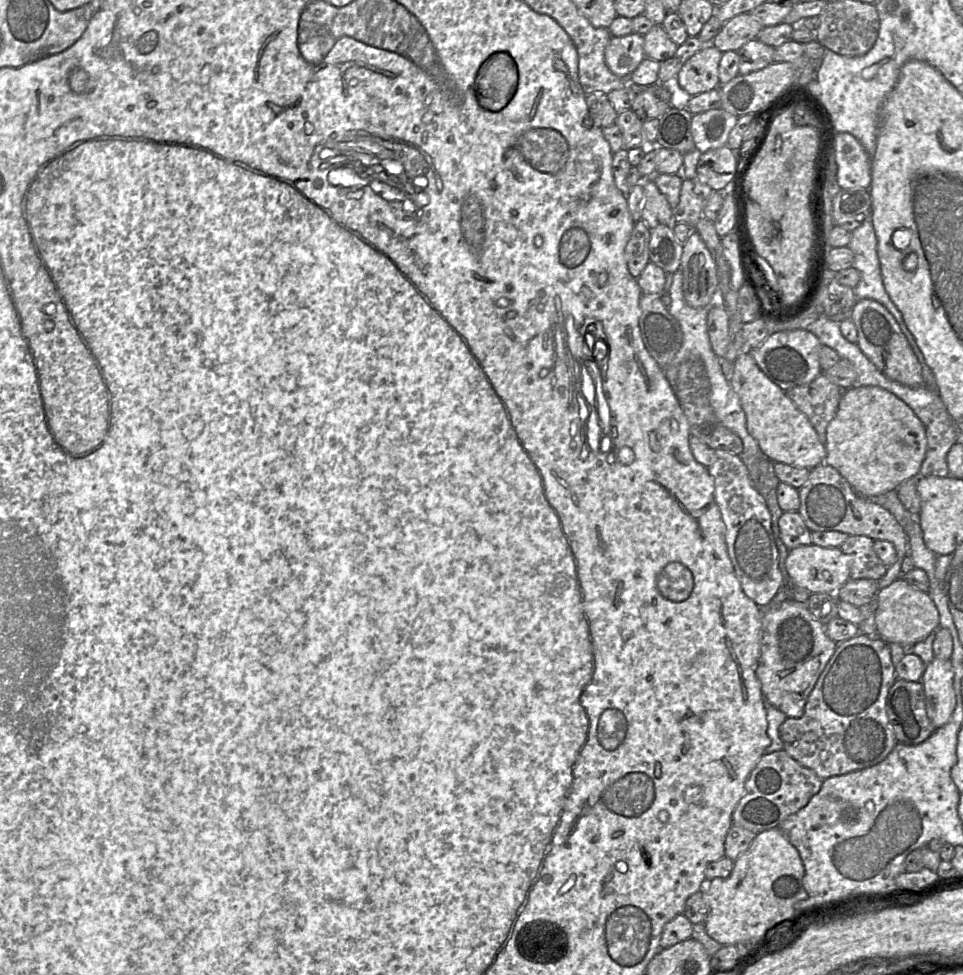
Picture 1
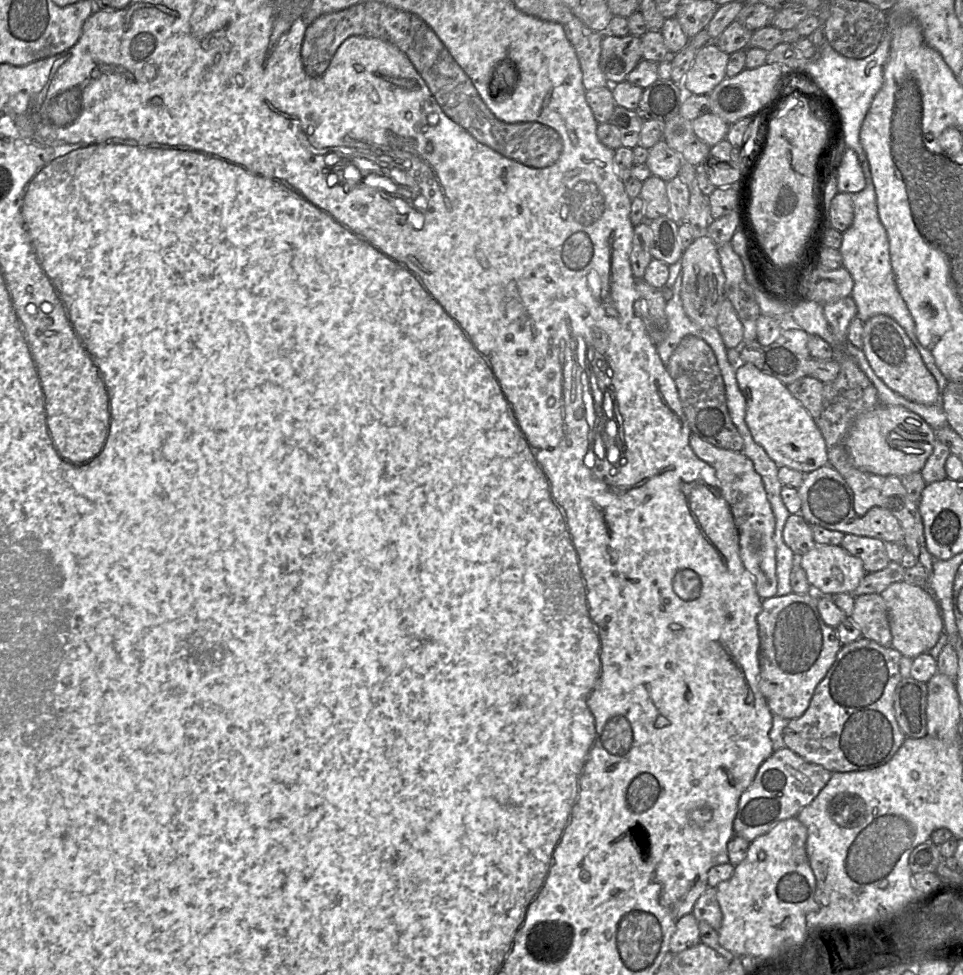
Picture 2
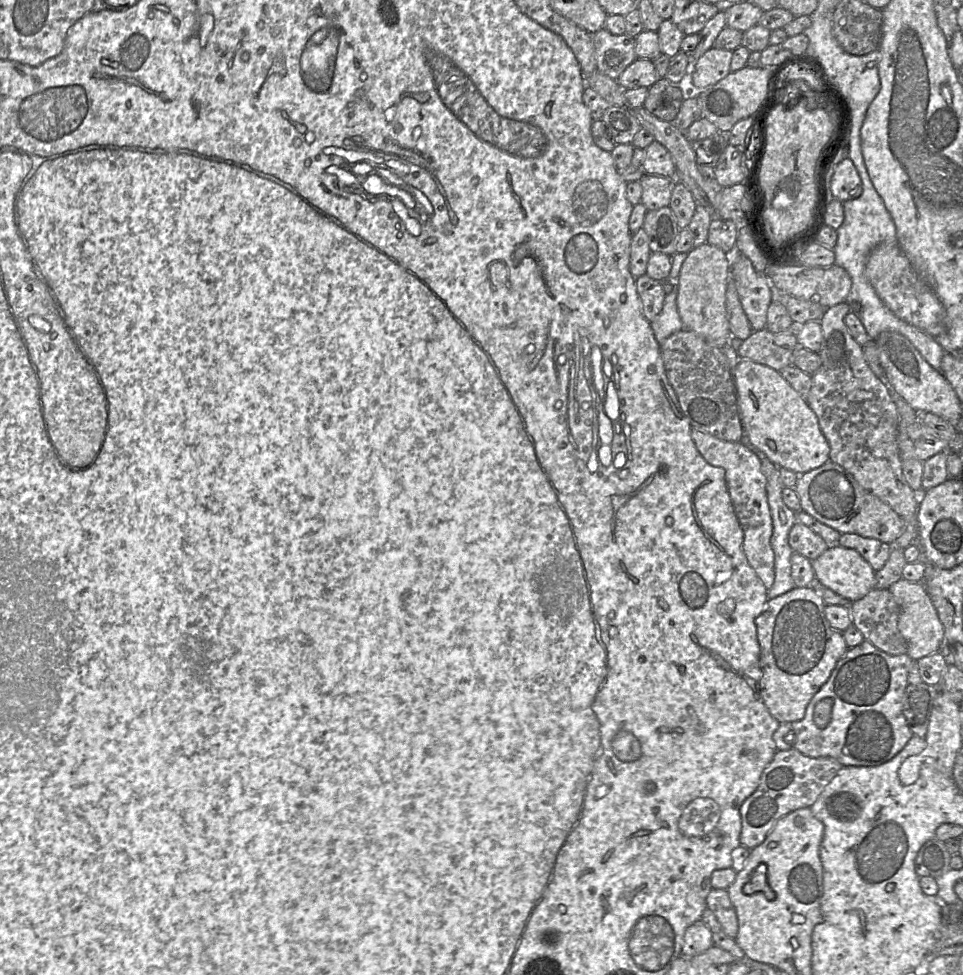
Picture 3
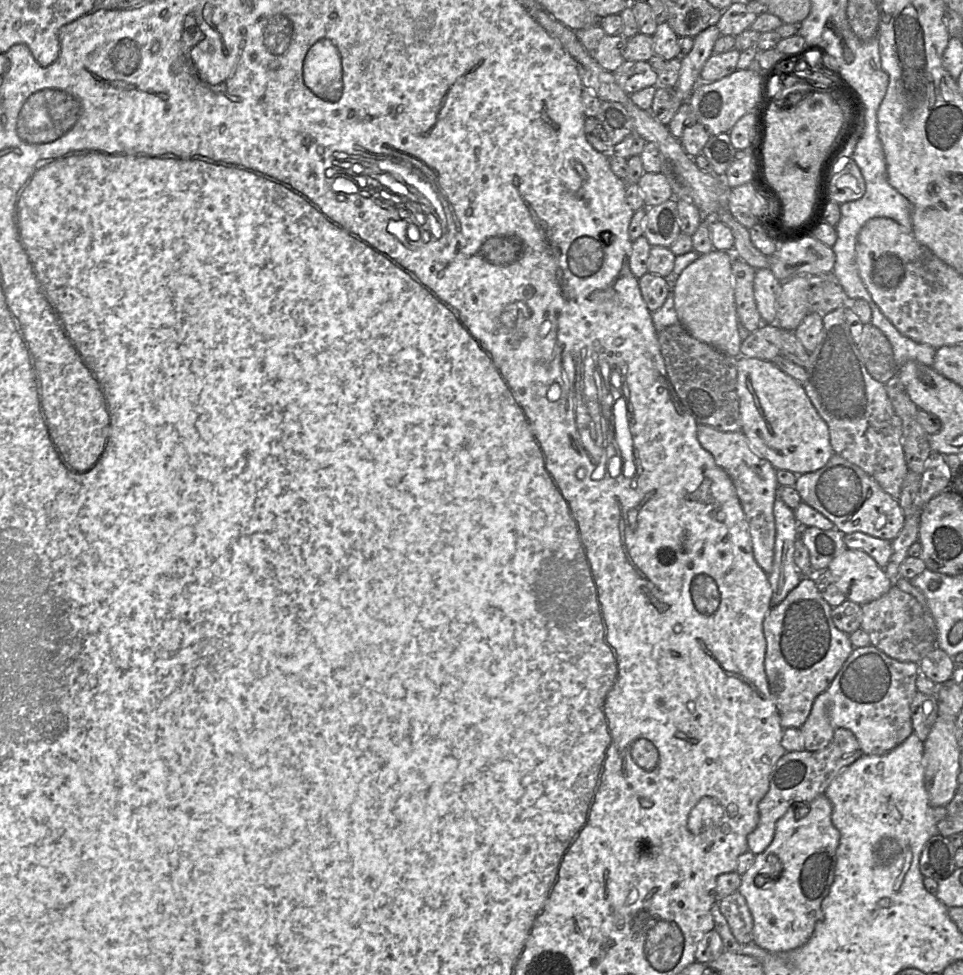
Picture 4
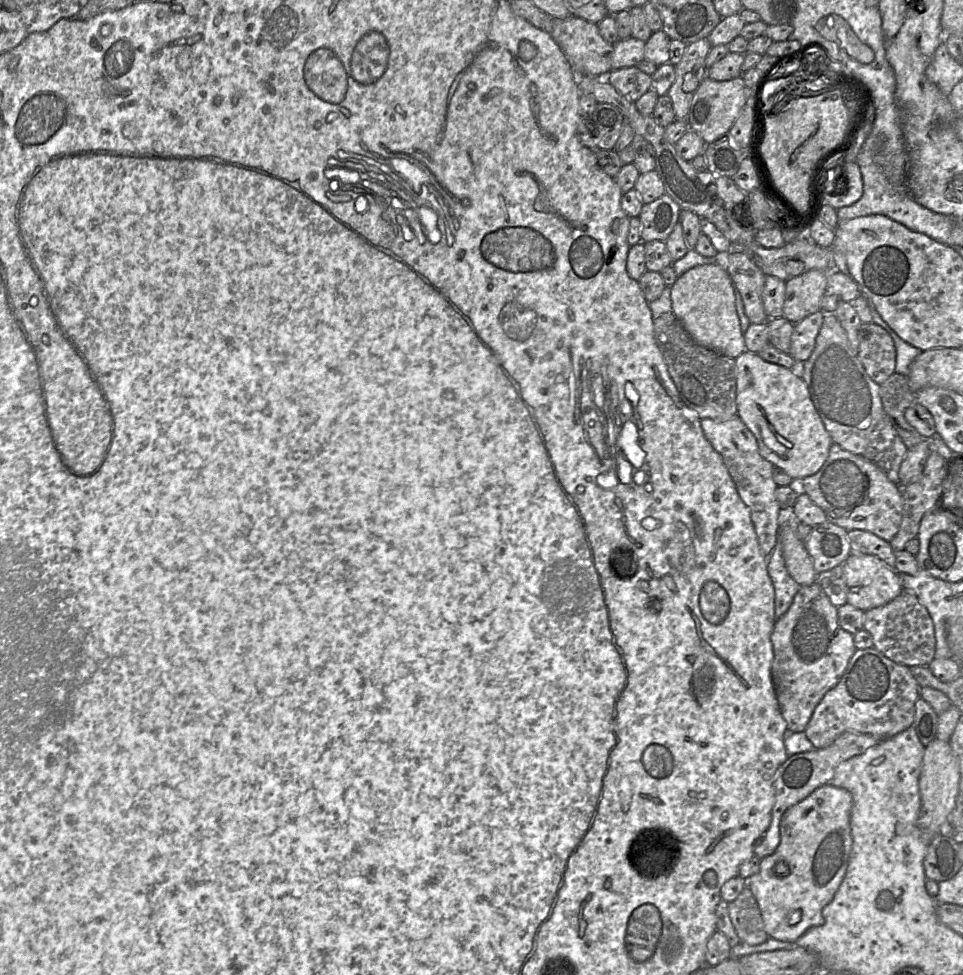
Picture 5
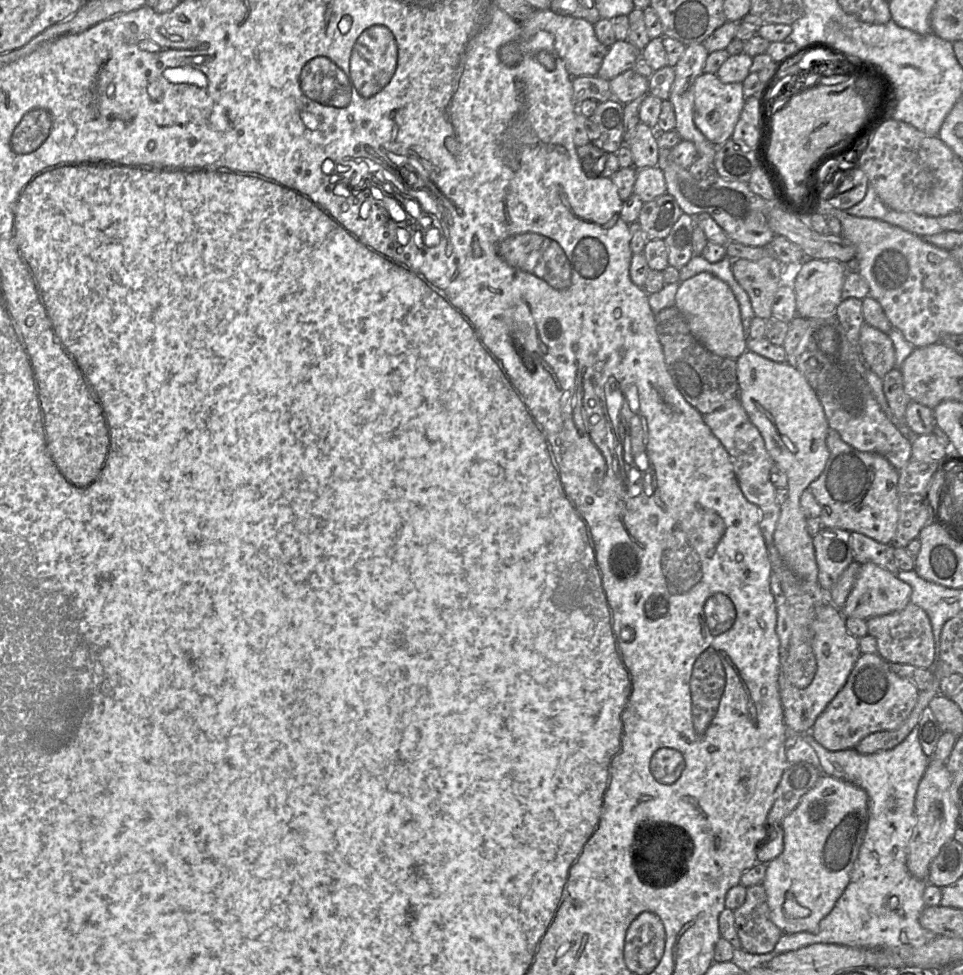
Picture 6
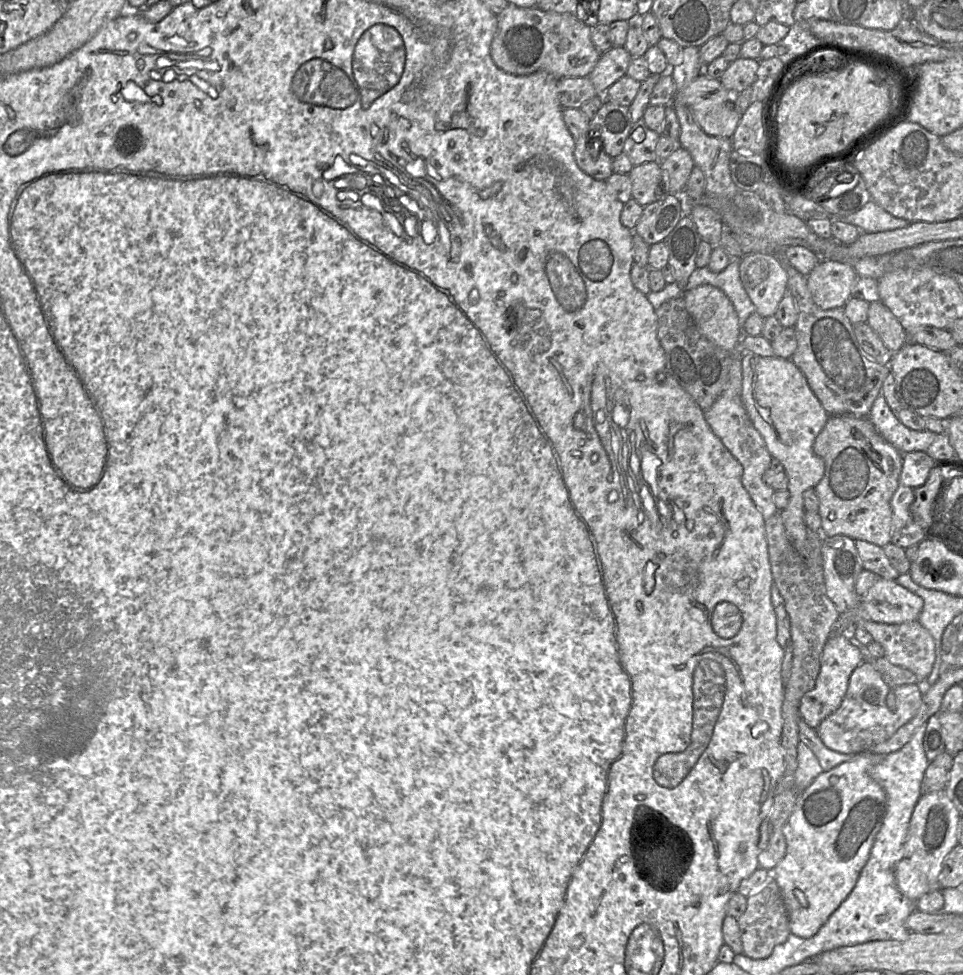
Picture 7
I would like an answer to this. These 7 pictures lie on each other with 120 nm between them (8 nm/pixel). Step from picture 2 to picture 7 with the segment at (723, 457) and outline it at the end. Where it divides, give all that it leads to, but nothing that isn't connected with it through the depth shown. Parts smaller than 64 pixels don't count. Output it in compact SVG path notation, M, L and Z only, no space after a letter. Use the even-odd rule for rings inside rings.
M741 342L737 349L730 353L731 367L728 384L713 405L704 410L704 417L711 430L741 464L743 468L742 484L766 521L778 511L773 501L775 490L764 481L764 473L770 466L772 456L764 439L751 422L742 402L742 356L745 350L741 346Z

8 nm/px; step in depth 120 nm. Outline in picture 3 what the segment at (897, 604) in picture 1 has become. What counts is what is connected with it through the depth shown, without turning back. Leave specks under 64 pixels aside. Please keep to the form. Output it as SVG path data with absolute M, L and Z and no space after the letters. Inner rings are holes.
M901 578L888 590L900 606L898 628L907 642L907 655L917 661L938 652L945 642L945 630L923 583L910 582Z

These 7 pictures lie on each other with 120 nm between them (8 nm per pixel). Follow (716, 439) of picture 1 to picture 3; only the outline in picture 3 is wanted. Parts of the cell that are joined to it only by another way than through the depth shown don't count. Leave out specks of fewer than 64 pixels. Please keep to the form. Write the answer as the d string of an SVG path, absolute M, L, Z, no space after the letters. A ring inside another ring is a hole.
M688 329L670 335L660 348L667 379L692 428L724 441L741 442L743 427L735 382L722 348Z

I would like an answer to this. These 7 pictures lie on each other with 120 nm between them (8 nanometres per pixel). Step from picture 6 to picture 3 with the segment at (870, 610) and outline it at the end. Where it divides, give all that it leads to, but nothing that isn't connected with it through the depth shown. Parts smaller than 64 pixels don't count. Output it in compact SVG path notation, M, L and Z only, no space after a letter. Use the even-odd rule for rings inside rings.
M829 546L811 563L815 582L850 602L863 598L876 588L874 569L854 549Z

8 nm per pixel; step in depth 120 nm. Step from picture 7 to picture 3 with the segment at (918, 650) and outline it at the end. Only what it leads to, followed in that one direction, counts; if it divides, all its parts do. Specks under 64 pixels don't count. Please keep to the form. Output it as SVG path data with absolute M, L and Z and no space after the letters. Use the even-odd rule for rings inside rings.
M874 589L863 598L851 602L850 615L852 625L875 647L892 656L907 654L907 642L898 628L900 606L888 589Z

